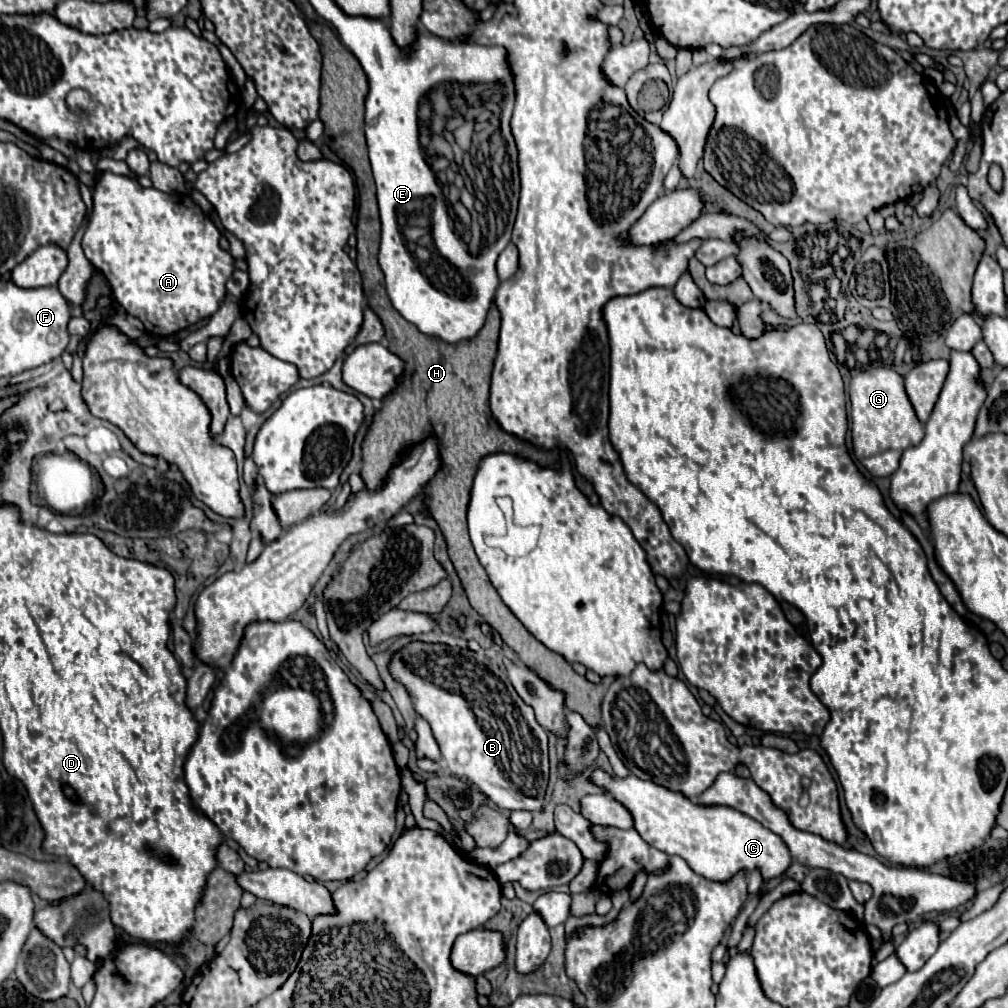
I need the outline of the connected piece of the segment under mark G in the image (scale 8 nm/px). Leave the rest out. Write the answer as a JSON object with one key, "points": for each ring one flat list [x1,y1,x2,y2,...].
{"points":[[869,368,857,374,849,386,851,398,851,436,855,456,873,476,891,476,901,454,909,446,917,446,923,436,923,424,917,420,915,410,905,394,903,376,891,368]]}

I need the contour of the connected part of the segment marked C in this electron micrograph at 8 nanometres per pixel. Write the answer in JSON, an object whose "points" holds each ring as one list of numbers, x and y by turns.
{"points":[[595,770,593,782,603,786,633,814,635,830,647,844,669,856,681,856,693,872,707,880,729,882,733,874,759,870,763,882,769,882,783,876,793,862,789,848,777,838,777,834,735,808,699,806,679,792,671,792,631,774,627,778,611,778,603,770]]}

